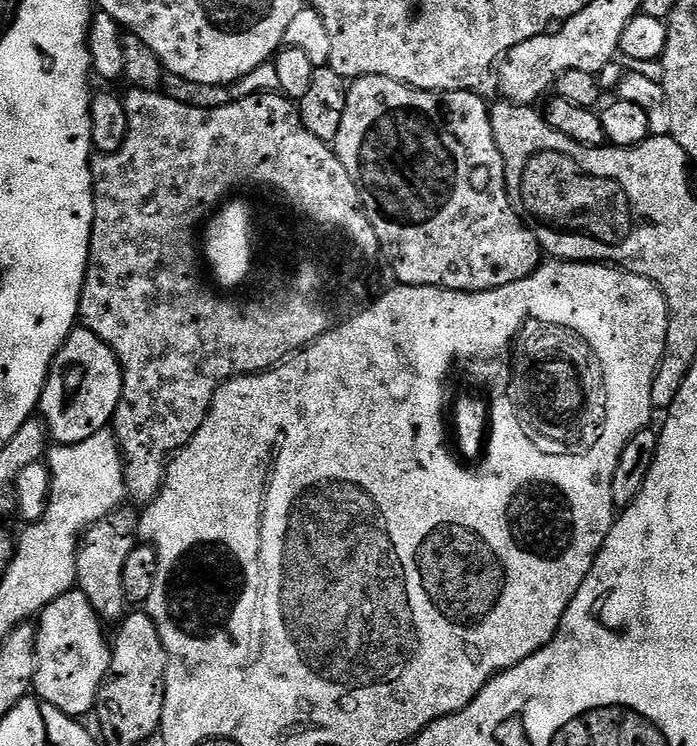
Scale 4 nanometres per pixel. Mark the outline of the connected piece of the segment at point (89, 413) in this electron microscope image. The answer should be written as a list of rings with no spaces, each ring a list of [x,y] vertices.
[[[73,328],[54,358],[40,399],[38,412],[49,437],[57,445],[77,444],[86,442],[90,434],[105,431],[111,425],[112,415],[122,398],[123,381],[124,370],[110,346],[88,328]]]

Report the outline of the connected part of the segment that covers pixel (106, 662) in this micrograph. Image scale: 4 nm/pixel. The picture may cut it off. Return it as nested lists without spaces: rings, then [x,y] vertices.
[[[73,590],[43,608],[35,625],[36,677],[32,683],[35,695],[62,710],[62,714],[84,718],[95,709],[100,687],[112,664],[110,640],[104,637],[105,621],[90,606],[86,594]]]

